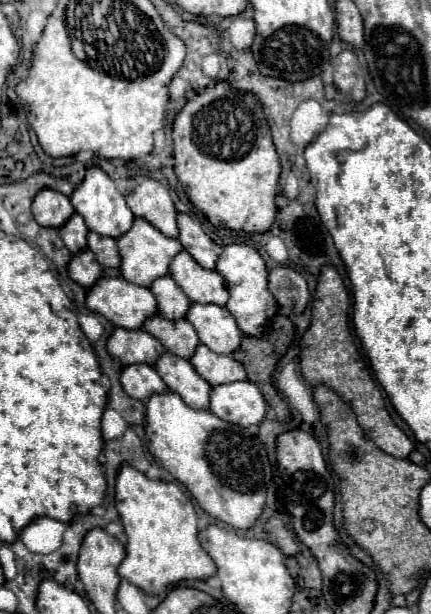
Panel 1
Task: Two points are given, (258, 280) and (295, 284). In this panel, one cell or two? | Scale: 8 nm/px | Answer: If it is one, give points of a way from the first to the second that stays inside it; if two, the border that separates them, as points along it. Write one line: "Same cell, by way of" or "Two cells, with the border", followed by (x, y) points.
Two cells, with the border (269, 269), (268, 290), (270, 291), (270, 294), (272, 294), (272, 296), (274, 296), (274, 298), (276, 299), (276, 302), (279, 304), (280, 309)

